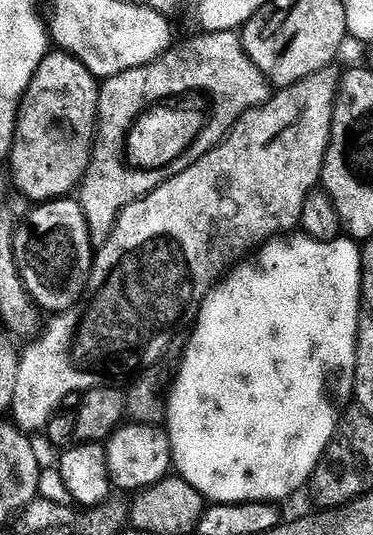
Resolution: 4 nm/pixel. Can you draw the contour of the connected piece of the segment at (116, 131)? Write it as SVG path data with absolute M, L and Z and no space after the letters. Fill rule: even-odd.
M236 32L198 34L184 43L176 42L149 64L128 69L99 83L95 146L91 149L91 163L77 191L77 202L86 217L89 240L96 246L100 247L108 240L115 227L115 220L128 204L145 198L169 178L166 170L140 171L132 169L125 162L127 134L144 111L164 101L178 100L175 98L186 91L204 91L211 98L211 119L209 115L195 142L170 165L170 174L179 175L189 169L191 163L213 150L217 137L230 131L245 112L263 106L273 94L264 72L258 71L255 63L243 52L243 40Z

